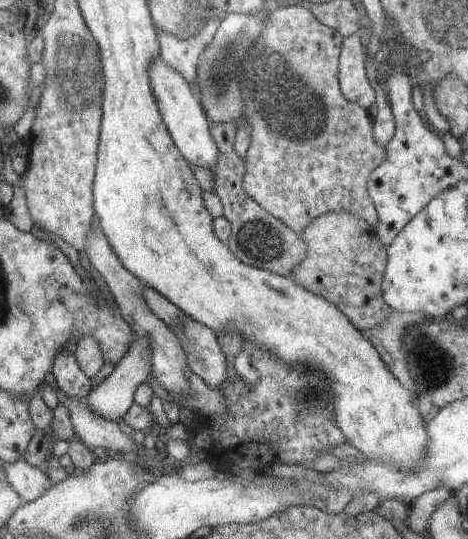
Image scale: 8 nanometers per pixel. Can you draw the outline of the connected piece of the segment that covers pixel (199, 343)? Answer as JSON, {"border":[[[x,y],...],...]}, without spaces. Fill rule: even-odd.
{"border":[[[188,317],[184,320],[182,328],[176,328],[174,332],[186,352],[190,373],[214,388],[228,380],[226,356],[212,330]]]}

